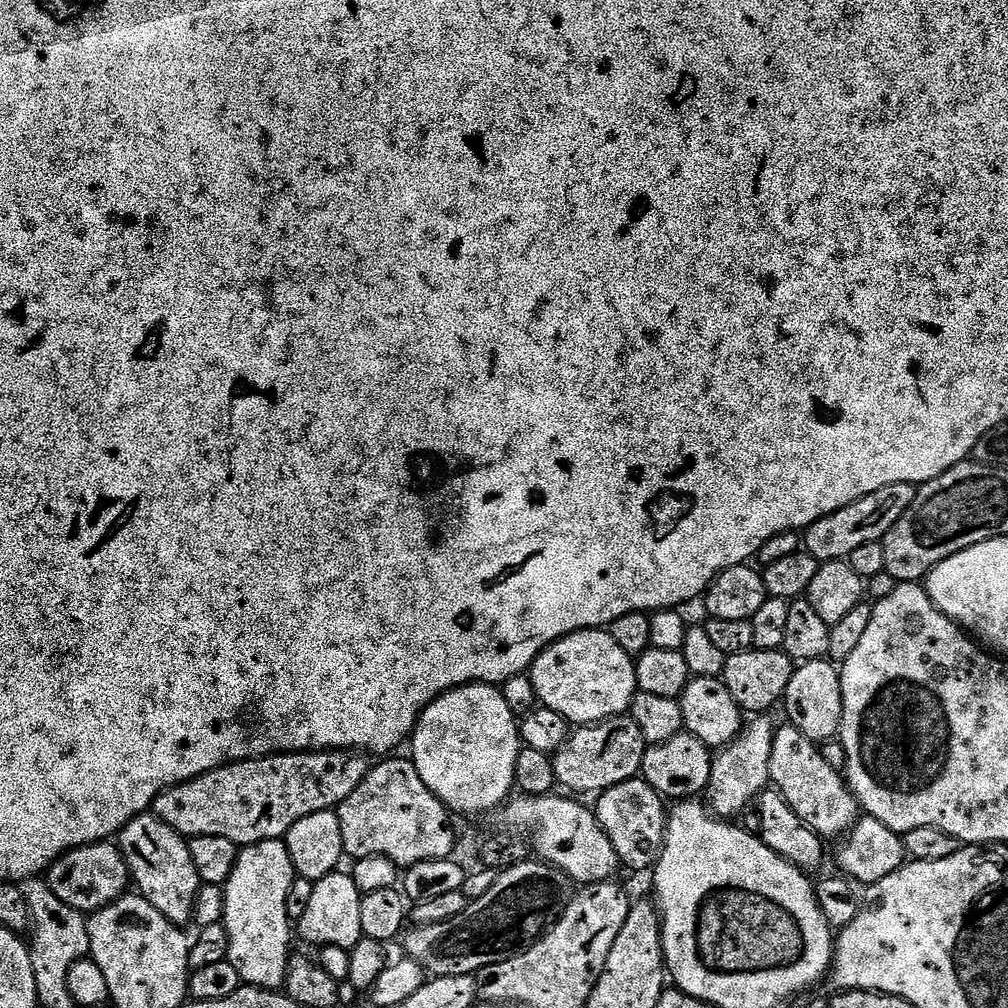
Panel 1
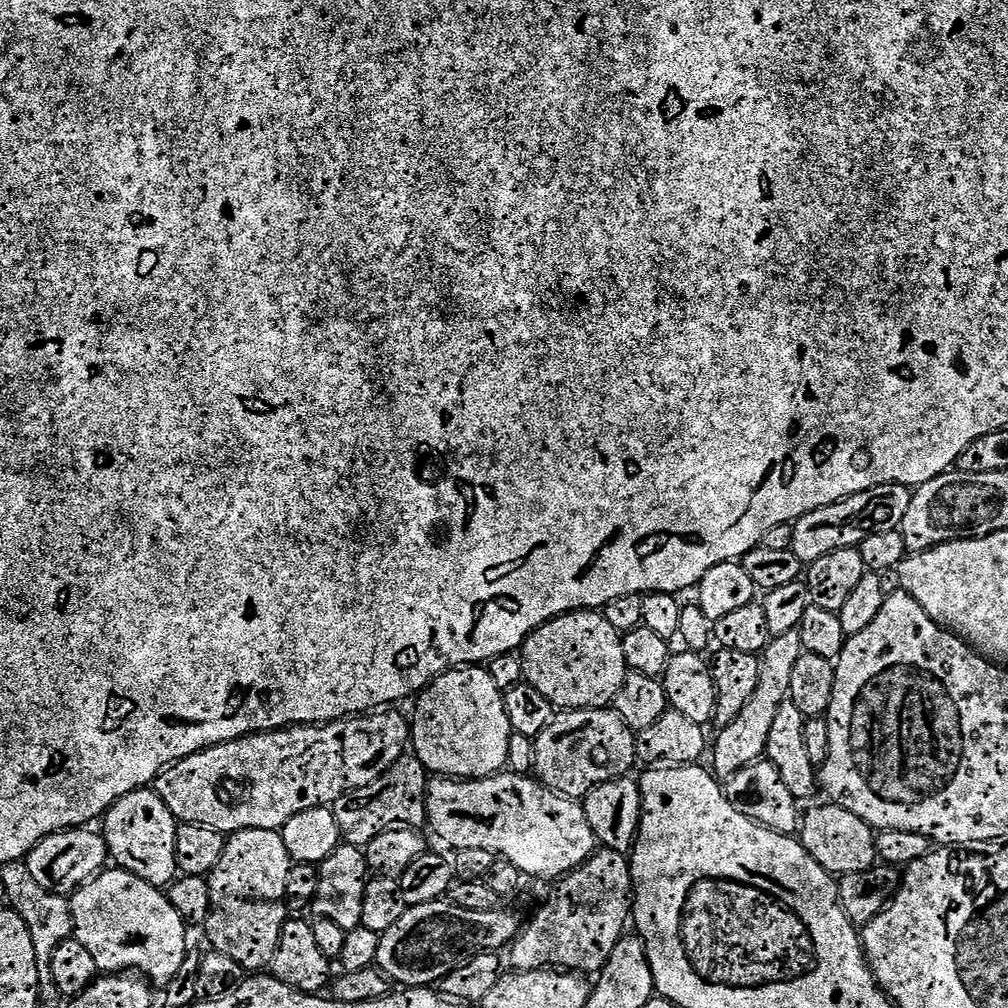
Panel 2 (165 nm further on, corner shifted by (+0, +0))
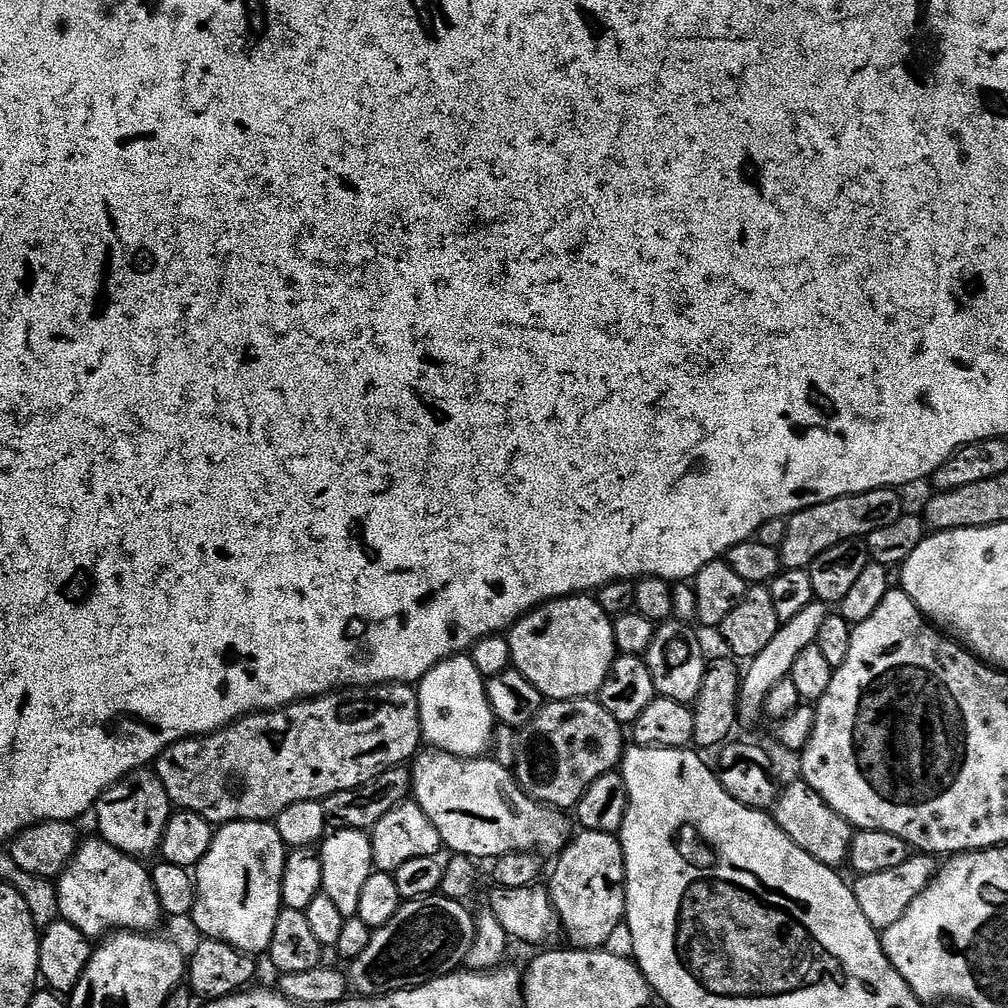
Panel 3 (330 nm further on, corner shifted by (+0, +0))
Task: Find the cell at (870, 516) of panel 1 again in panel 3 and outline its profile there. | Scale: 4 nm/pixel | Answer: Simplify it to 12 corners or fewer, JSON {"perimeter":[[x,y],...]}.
{"perimeter":[[894,488],[795,512],[778,544],[784,568],[867,538],[906,512]]}

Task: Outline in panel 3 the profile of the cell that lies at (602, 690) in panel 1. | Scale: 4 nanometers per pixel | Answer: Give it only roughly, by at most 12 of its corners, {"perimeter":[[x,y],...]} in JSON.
{"perimeter":[[588,594],[525,612],[515,671],[548,702],[595,697],[617,655]]}

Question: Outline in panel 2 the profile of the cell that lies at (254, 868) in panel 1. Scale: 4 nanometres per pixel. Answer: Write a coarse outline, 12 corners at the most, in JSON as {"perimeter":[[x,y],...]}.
{"perimeter":[[280,832],[227,837],[208,880],[211,947],[267,969],[292,865]]}

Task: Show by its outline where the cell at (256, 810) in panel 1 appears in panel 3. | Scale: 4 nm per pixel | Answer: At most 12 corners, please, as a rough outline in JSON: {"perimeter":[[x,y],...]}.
{"perimeter":[[417,689],[333,690],[171,744],[213,826],[272,822],[407,765]]}

